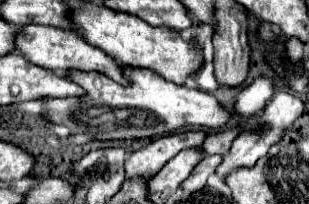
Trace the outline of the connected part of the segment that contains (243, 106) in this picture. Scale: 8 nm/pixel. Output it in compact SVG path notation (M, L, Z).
M258 76L250 86L244 86L236 98L234 110L240 120L248 120L250 116L264 110L264 104L274 96L274 78L272 76Z

